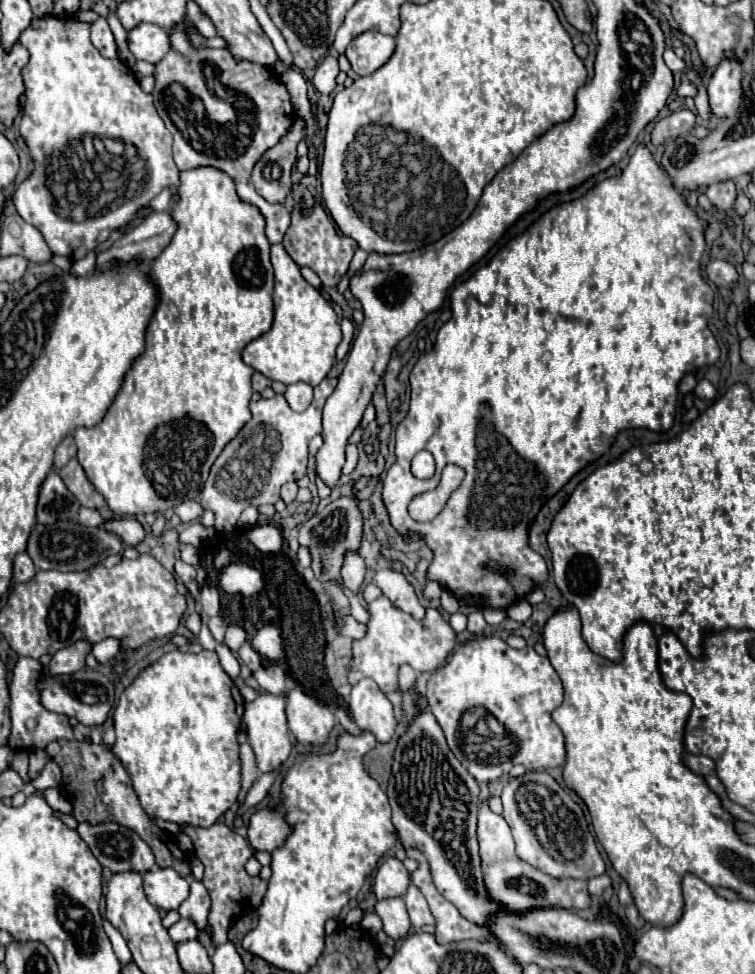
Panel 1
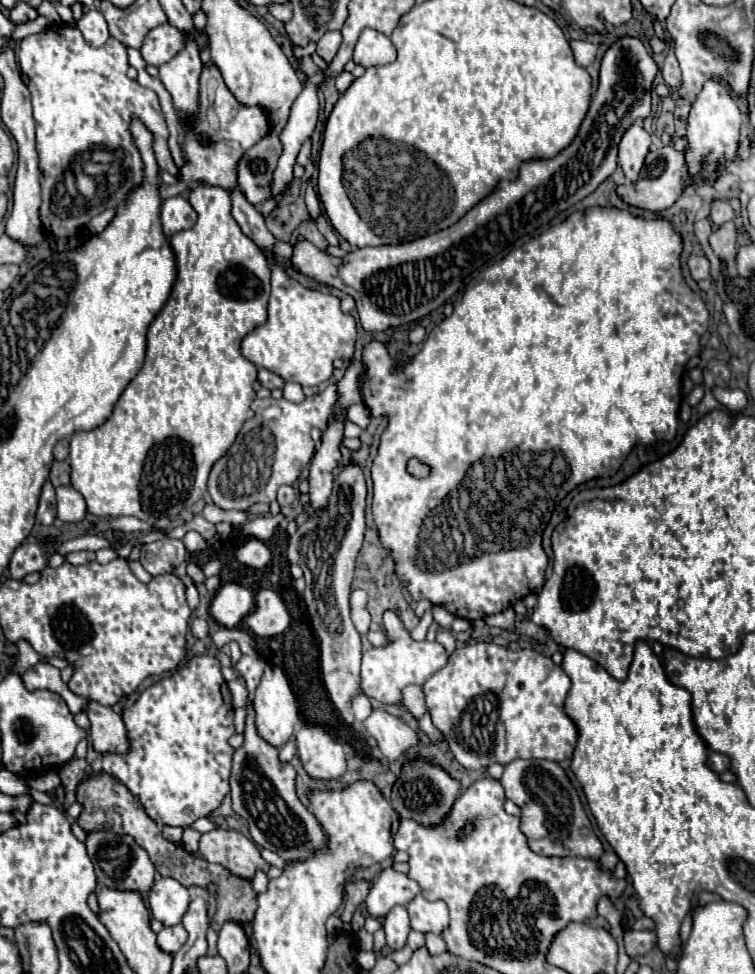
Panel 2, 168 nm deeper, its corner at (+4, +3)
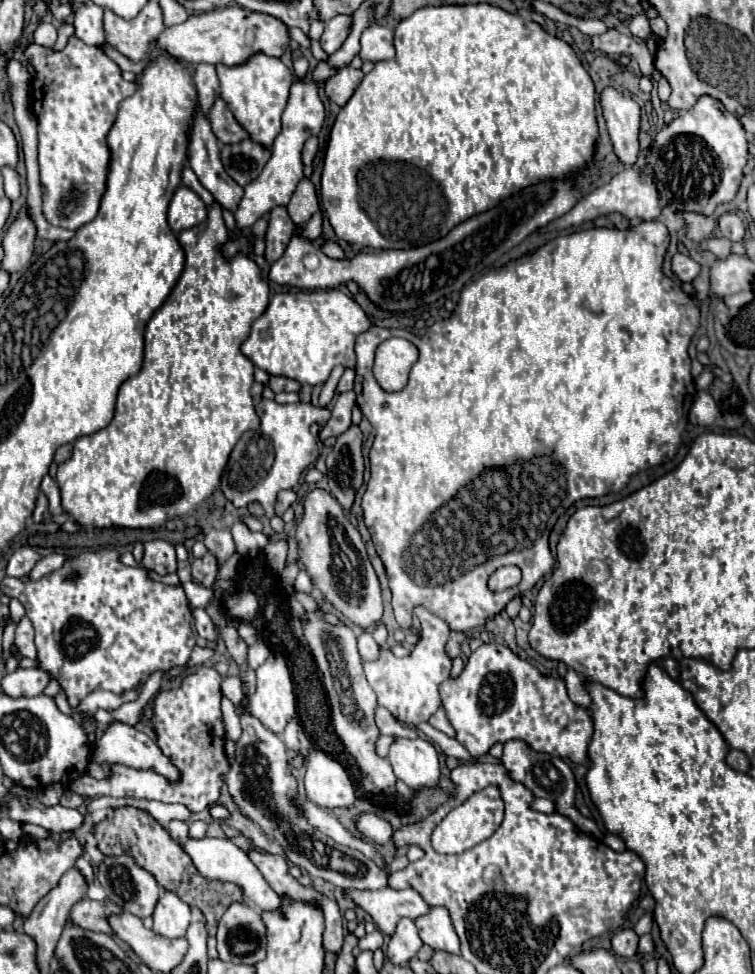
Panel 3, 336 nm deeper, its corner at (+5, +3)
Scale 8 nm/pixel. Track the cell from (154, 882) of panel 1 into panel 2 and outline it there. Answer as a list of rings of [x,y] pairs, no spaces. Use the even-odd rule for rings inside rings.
[[[159,876],[151,886],[147,900],[153,918],[161,920],[165,926],[175,926],[185,914],[185,908],[189,904],[189,892],[175,878]]]

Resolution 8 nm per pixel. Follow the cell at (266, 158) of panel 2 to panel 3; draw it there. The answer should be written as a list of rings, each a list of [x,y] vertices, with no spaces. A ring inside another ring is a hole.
[[[242,140],[236,144],[224,144],[220,150],[220,158],[226,174],[240,186],[250,184],[262,172],[268,162],[270,150],[262,148],[252,140]]]

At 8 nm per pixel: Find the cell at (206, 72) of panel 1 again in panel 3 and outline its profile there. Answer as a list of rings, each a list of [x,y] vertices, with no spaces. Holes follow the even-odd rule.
[[[216,98],[214,106],[210,110],[210,124],[212,124],[212,130],[214,130],[216,138],[222,144],[234,144],[234,142],[240,142],[240,140],[248,138],[246,130],[236,122],[236,118],[226,108],[222,98]]]

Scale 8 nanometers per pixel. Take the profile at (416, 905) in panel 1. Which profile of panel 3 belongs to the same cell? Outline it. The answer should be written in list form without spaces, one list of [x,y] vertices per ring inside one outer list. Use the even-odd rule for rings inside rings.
[[[430,908],[428,916],[420,916],[420,920],[414,920],[414,922],[420,930],[422,942],[428,944],[432,950],[460,954],[460,940],[458,940],[458,934],[454,932],[454,926],[446,908]]]

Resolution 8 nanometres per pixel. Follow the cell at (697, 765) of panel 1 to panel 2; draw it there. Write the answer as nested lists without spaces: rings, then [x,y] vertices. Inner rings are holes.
[[[709,752],[709,758],[707,758],[707,766],[713,770],[713,772],[725,772],[729,768],[729,760],[727,756],[723,754],[717,754],[717,752]]]

